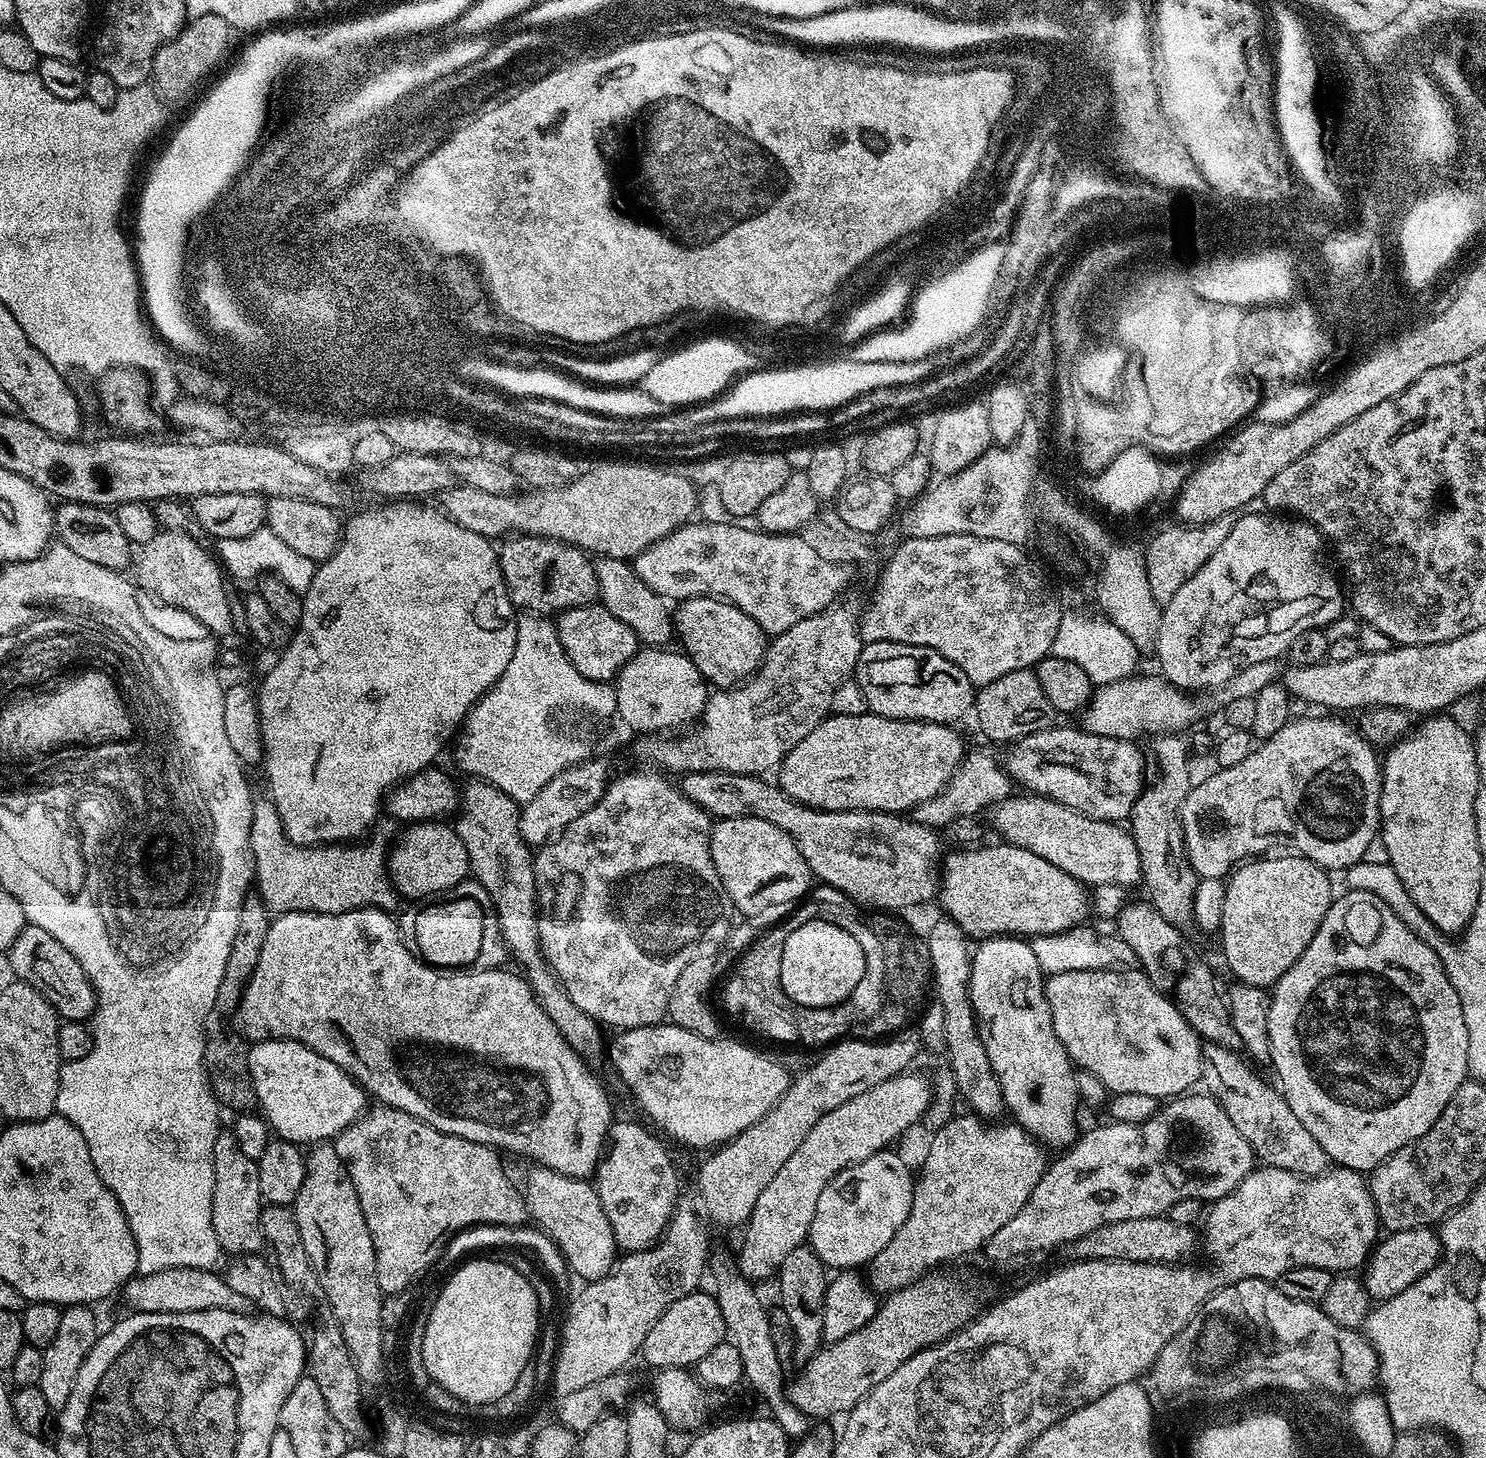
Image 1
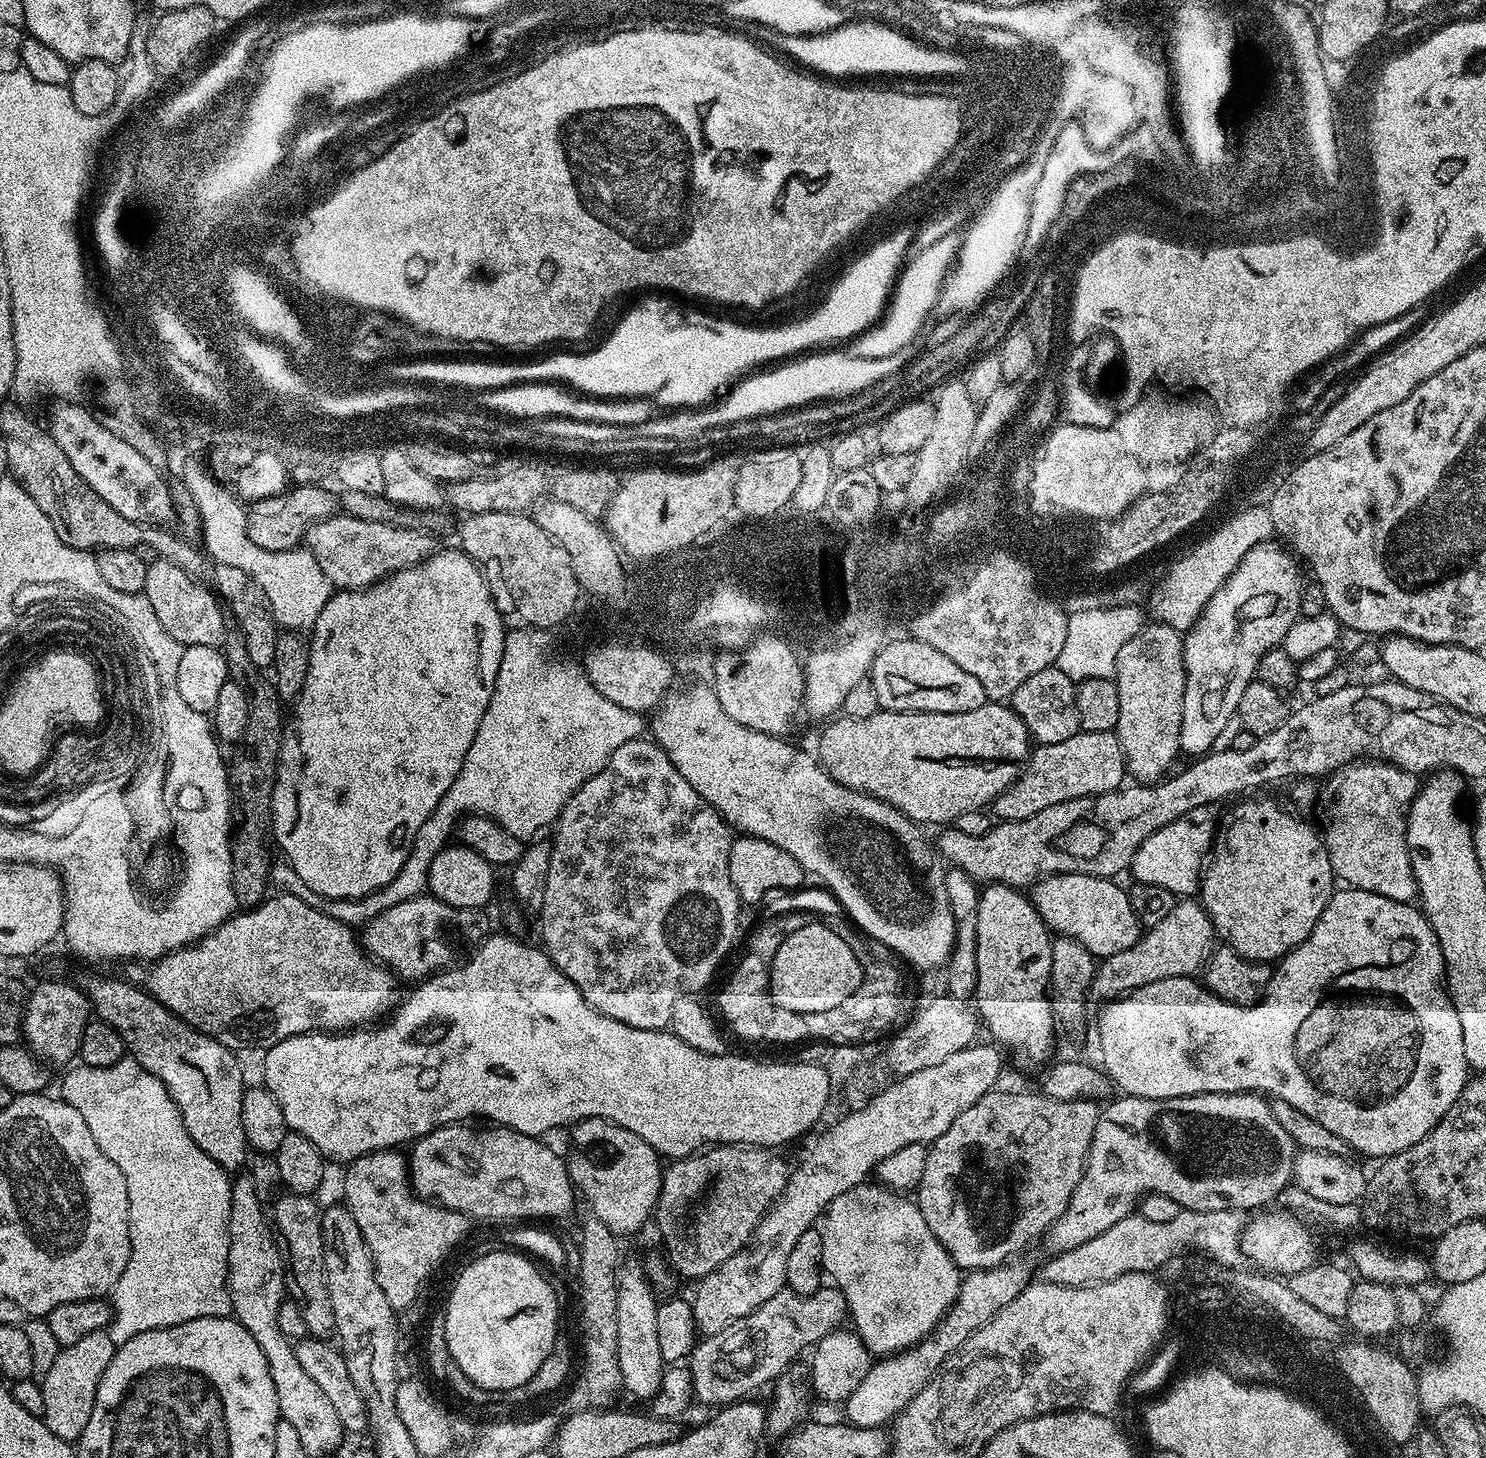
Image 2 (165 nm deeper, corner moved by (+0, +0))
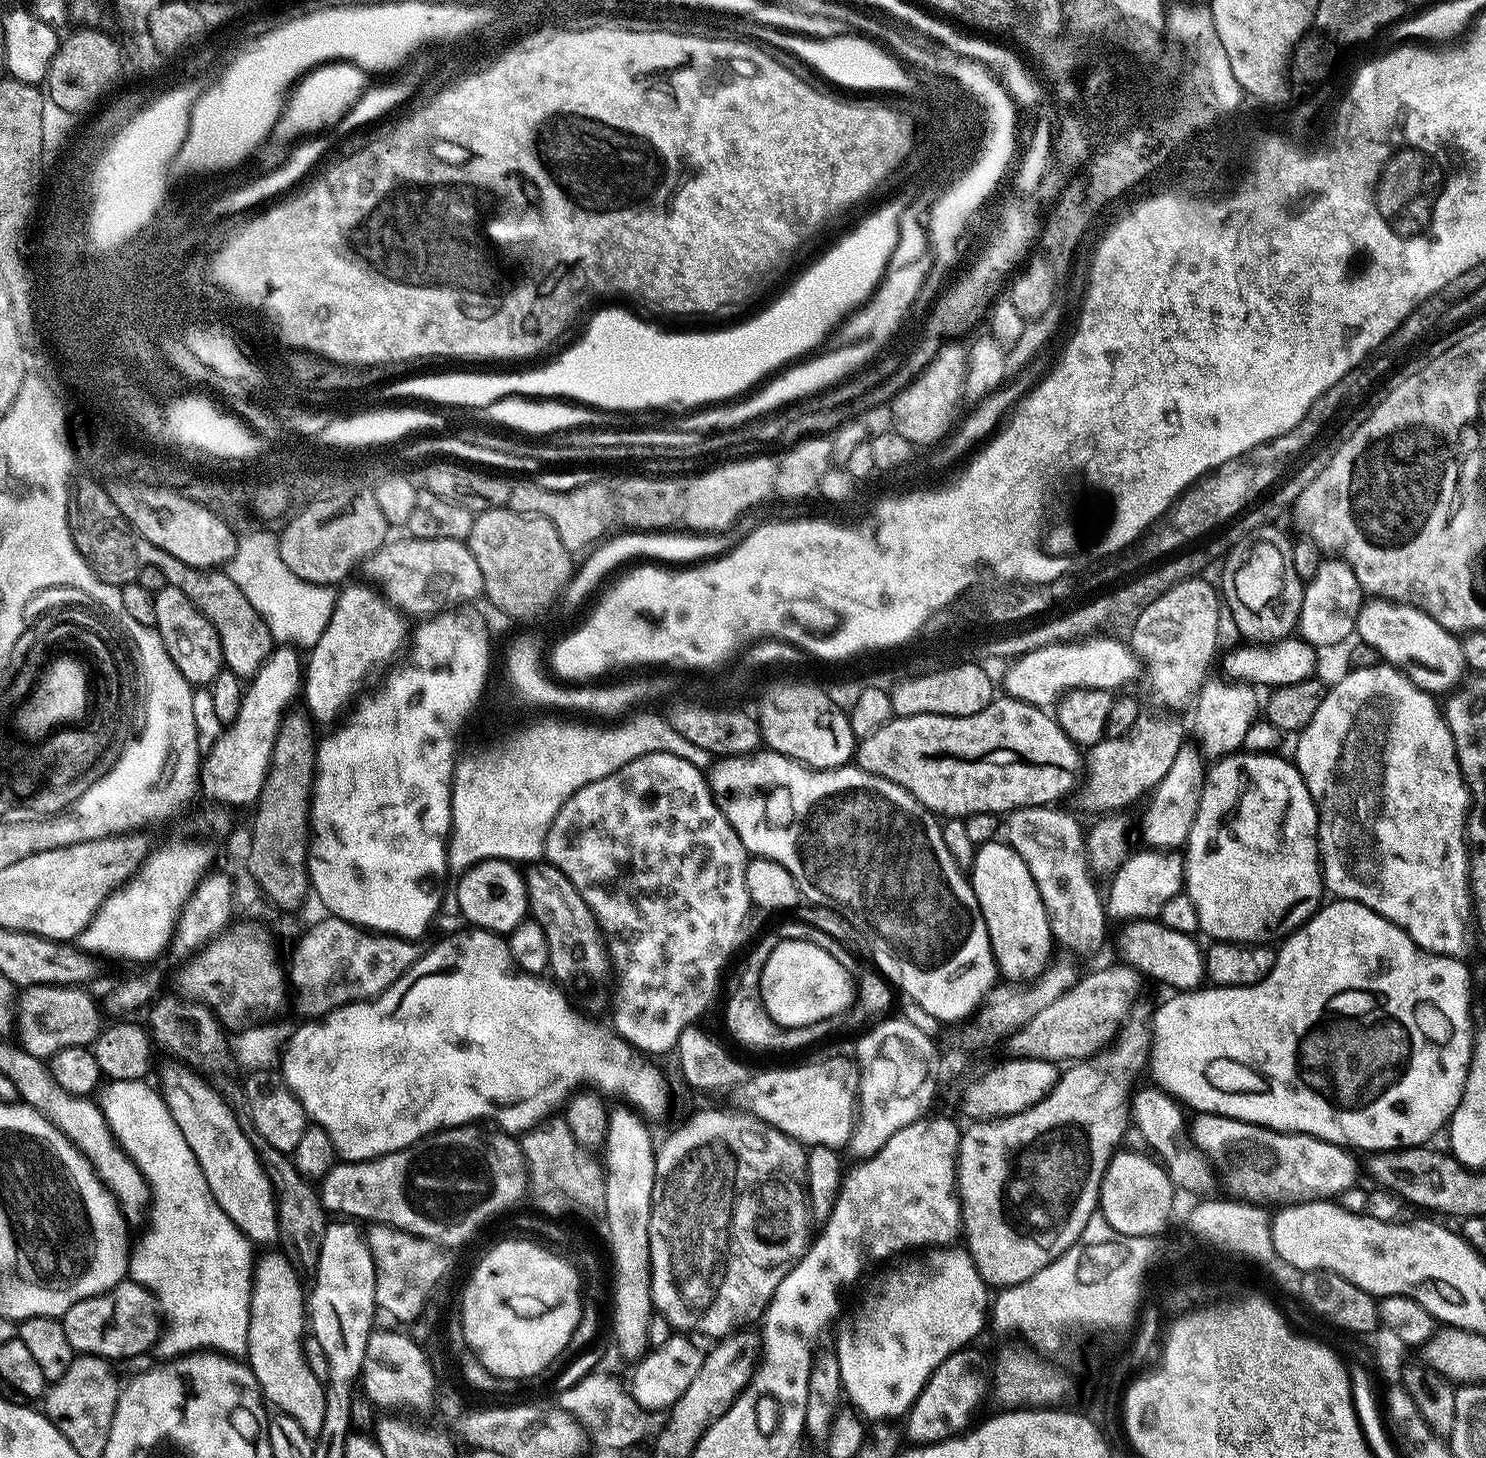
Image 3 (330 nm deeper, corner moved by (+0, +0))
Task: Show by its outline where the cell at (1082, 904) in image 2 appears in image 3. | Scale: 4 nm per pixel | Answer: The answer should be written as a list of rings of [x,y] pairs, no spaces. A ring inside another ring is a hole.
[[[1159,919],[1129,920],[1123,925],[1124,928],[1117,938],[1116,944],[1120,947],[1119,959],[1130,968],[1135,968],[1141,977],[1157,980],[1160,984],[1169,984],[1172,990],[1191,990],[1199,988],[1205,983],[1206,973],[1204,970],[1204,952],[1196,945],[1195,935],[1187,936],[1178,930],[1170,930],[1170,926],[1160,923]]]

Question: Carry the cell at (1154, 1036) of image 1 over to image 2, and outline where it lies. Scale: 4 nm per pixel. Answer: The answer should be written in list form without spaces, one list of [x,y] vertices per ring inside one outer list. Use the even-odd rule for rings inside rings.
[[[1344,886],[1341,889],[1341,892],[1340,889],[1333,891],[1312,933],[1275,965],[1268,993],[1258,1004],[1232,1004],[1229,1000],[1219,1000],[1203,983],[1197,982],[1191,976],[1162,978],[1162,982],[1150,982],[1119,998],[1109,999],[1105,1003],[1108,1005],[1100,1012],[1100,1025],[1096,1032],[1100,1035],[1099,1063],[1113,1085],[1121,1093],[1151,1100],[1207,1092],[1263,1094],[1272,1100],[1288,1102],[1290,1106],[1302,1110],[1302,1114],[1314,1118],[1314,1122],[1322,1122],[1326,1130],[1338,1134],[1338,1138],[1346,1138],[1353,1153],[1361,1152],[1364,1156],[1393,1156],[1406,1150],[1406,1146],[1414,1146],[1414,1142],[1422,1142],[1422,1138],[1426,1138],[1426,1134],[1430,1134],[1433,1126],[1444,1117],[1446,1110],[1454,1106],[1458,1094],[1462,1094],[1464,1085],[1470,1079],[1466,1050],[1462,1050],[1462,1026],[1458,1023],[1458,1010],[1454,1010],[1444,983],[1442,950],[1430,922],[1415,903],[1403,904],[1361,888]]]

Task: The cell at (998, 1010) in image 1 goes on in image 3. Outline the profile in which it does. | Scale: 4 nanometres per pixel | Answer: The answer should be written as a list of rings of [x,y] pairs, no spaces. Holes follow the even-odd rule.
[[[1006,842],[982,844],[977,847],[970,869],[970,879],[974,894],[978,898],[978,906],[982,910],[982,918],[986,918],[986,930],[990,934],[990,946],[999,975],[1008,982],[1027,982],[1042,974],[1042,970],[1053,959],[1054,941],[1046,906],[1042,906],[1042,894],[1038,894],[1038,886],[1034,886],[1034,878],[1030,878],[1026,862],[1022,862],[1022,858]]]

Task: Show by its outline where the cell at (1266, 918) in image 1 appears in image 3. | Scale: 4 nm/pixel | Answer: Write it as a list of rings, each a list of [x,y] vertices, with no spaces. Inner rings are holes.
[[[1241,750],[1215,761],[1207,769],[1202,794],[1198,798],[1198,814],[1194,814],[1194,822],[1190,826],[1188,842],[1182,849],[1184,858],[1183,891],[1188,893],[1190,902],[1194,902],[1194,910],[1198,910],[1200,932],[1203,935],[1212,936],[1208,938],[1213,941],[1230,944],[1268,944],[1291,936],[1301,924],[1306,923],[1319,910],[1322,901],[1325,899],[1323,896],[1326,896],[1324,873],[1320,870],[1320,845],[1317,836],[1316,803],[1310,798],[1310,790],[1306,790],[1306,782],[1291,759],[1283,760],[1280,754]]]

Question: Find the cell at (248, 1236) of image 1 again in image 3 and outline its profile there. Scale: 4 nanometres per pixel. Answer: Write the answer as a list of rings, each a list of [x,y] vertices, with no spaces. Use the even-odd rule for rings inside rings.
[[[268,1250],[264,1257],[254,1264],[252,1297],[250,1298],[250,1330],[248,1331],[248,1351],[246,1363],[251,1368],[258,1382],[260,1392],[269,1405],[273,1404],[276,1412],[285,1412],[306,1434],[315,1437],[322,1434],[322,1422],[326,1422],[326,1388],[316,1377],[314,1369],[308,1365],[308,1356],[304,1353],[304,1336],[306,1340],[306,1292],[300,1289],[297,1269],[283,1251]]]

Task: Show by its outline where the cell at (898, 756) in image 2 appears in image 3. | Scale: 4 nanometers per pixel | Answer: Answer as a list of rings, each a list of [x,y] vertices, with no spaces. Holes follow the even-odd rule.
[[[1007,694],[997,695],[978,714],[896,716],[856,745],[855,767],[878,774],[906,790],[923,808],[940,818],[970,814],[1007,814],[1015,808],[1052,806],[1077,791],[1082,776],[1081,749],[1058,726],[1055,715]]]

